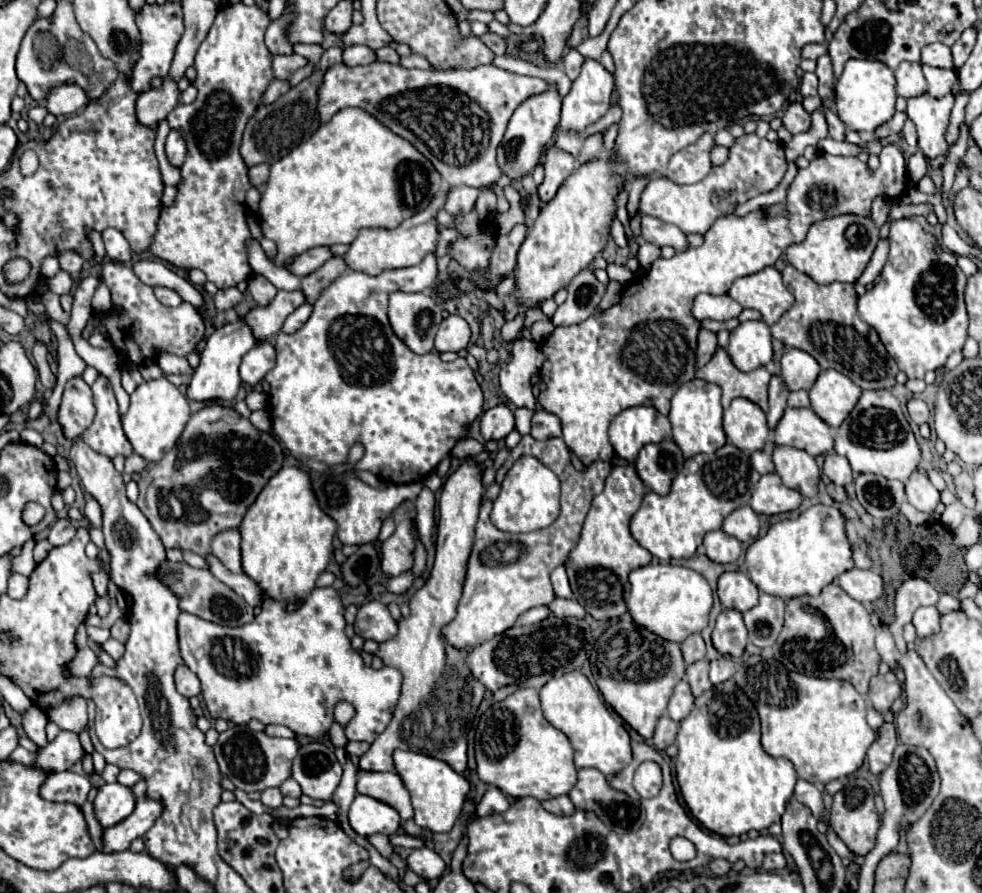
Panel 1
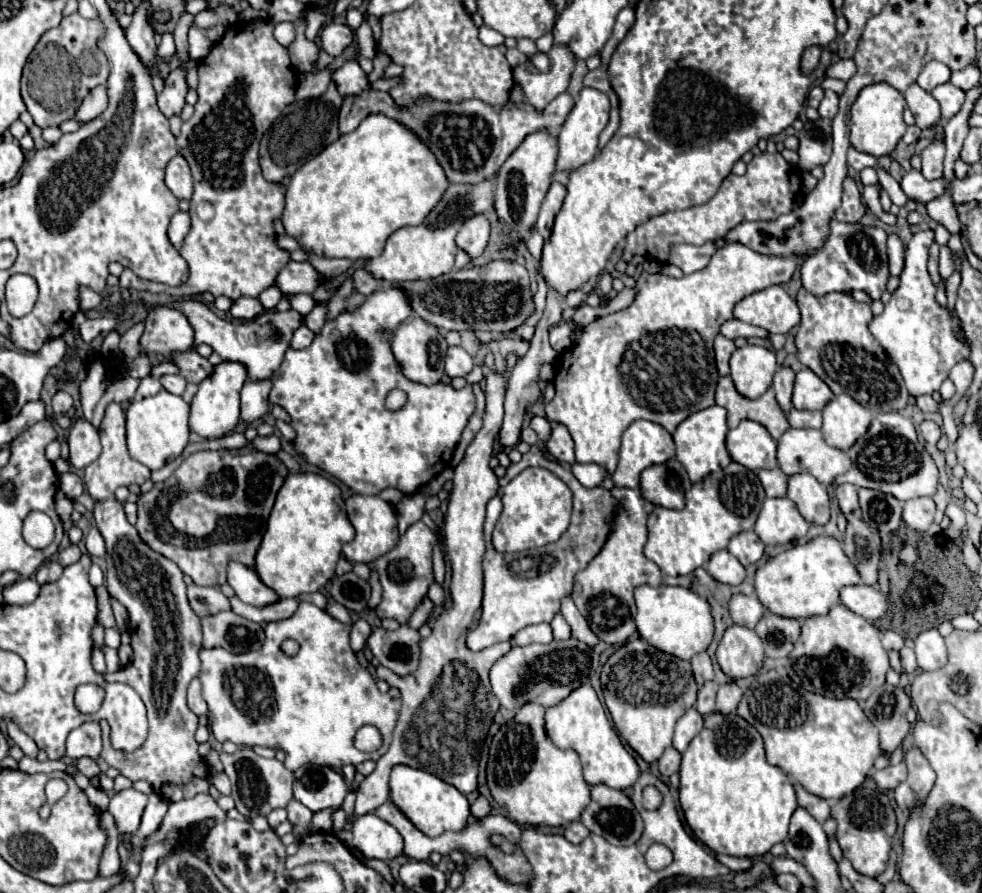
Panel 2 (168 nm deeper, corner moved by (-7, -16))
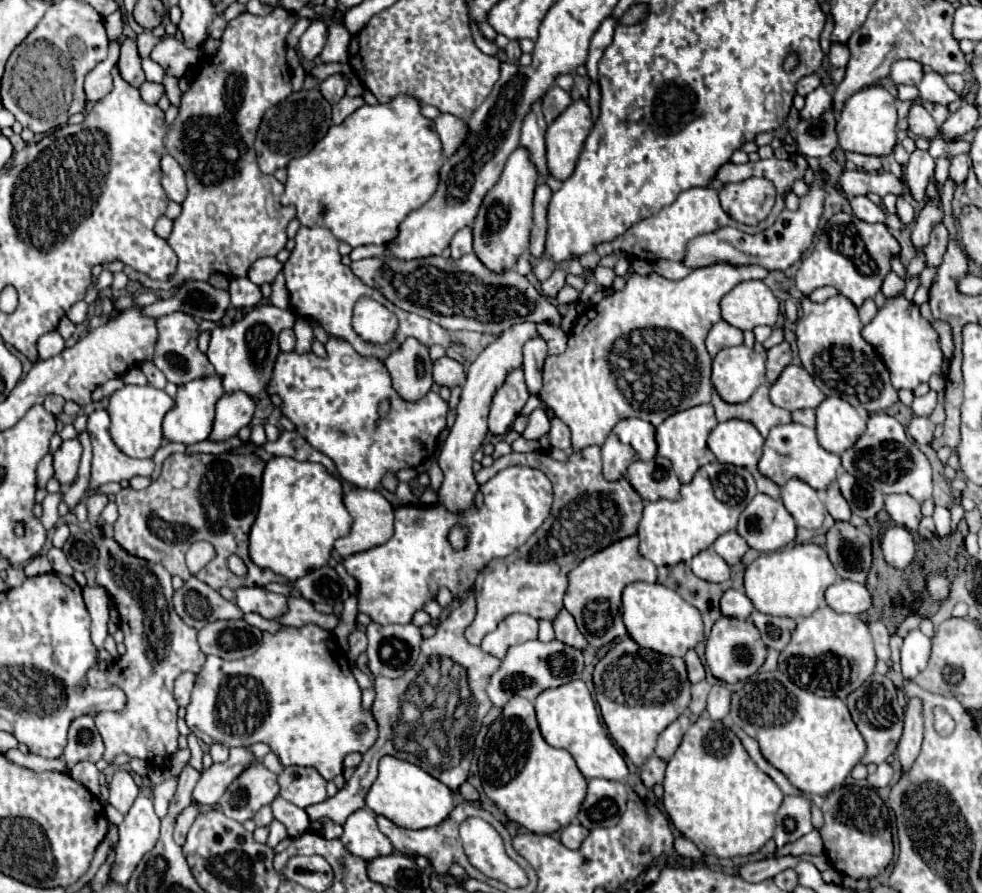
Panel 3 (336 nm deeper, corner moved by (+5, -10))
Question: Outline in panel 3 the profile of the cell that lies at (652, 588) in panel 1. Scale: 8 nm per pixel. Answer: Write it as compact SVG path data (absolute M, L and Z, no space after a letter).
M632 582L622 592L622 618L628 634L642 646L666 656L684 656L690 648L704 642L704 624L700 612L682 600L680 594L662 586Z

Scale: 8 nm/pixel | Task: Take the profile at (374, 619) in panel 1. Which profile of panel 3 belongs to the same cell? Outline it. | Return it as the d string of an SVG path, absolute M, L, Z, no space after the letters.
M372 622L366 628L368 636L368 668L374 676L400 678L410 670L420 654L422 634L414 624L382 626Z

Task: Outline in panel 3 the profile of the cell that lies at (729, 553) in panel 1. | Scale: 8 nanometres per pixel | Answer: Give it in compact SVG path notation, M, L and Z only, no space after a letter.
M712 548L702 550L700 554L696 554L692 558L690 564L692 572L708 582L726 582L730 578L730 568L724 562L724 558L720 558Z

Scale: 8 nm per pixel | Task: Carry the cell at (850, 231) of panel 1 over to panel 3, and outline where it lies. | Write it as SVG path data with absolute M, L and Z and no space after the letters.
M834 214L826 224L826 246L824 234L814 246L812 254L802 260L802 266L796 274L796 288L808 296L812 290L822 286L834 286L840 294L844 294L854 306L862 306L864 300L874 298L886 274L892 270L890 260L900 256L900 244L890 234L886 224L868 224L852 214Z

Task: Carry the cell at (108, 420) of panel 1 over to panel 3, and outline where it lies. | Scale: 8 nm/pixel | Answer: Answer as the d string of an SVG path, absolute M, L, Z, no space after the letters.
M94 410L88 416L86 430L90 434L92 450L94 450L90 490L108 482L122 482L134 476L150 476L154 472L154 462L150 458L138 460L120 452L110 438L108 426L110 426L110 418L106 410Z

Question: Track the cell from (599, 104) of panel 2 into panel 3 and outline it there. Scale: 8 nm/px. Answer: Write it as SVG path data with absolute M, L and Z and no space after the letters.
M584 100L572 102L546 130L546 158L550 174L564 182L572 176L576 160L592 130L590 108Z

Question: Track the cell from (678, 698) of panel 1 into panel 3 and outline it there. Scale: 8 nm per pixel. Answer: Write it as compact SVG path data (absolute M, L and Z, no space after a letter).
M684 714L678 720L674 720L660 736L658 736L658 744L654 754L658 758L664 758L668 762L668 758L672 758L672 754L676 754L676 746L680 746L680 738L684 738L684 730L688 730L690 726L690 718Z

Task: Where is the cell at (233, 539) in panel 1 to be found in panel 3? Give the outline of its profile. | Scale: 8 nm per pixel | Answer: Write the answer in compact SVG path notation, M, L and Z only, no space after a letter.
M238 588L236 604L242 608L242 612L256 612L268 620L276 620L280 614L284 614L284 610L288 610L286 596L266 592L264 588Z

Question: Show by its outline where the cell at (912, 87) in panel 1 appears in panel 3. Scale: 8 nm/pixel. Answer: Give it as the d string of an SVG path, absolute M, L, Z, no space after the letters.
M912 106L910 114L908 114L908 124L910 124L910 132L916 136L926 138L928 142L932 142L938 136L938 126L934 122L934 118L922 108L922 106Z

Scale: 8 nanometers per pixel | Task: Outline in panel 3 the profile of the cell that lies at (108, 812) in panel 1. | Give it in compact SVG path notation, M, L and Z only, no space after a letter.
M116 770L112 782L108 784L108 790L110 790L110 798L106 804L114 806L122 814L126 814L130 810L132 802L138 796L138 786L128 770Z

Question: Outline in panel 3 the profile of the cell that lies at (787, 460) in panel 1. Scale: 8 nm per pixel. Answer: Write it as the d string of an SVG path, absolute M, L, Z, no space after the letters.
M792 478L782 486L782 502L800 528L818 530L822 526L826 508L820 500L820 494L802 480Z

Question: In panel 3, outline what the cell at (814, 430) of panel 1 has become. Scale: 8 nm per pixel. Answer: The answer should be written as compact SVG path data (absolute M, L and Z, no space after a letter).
M782 424L770 430L766 442L764 442L764 450L762 450L762 458L758 462L758 472L764 474L768 480L772 480L778 486L784 486L784 482L788 482L788 478L800 478L802 482L808 482L808 486L812 486L814 490L826 490L838 476L840 470L840 456L826 452L818 440L816 440L816 430L802 426L802 424Z

